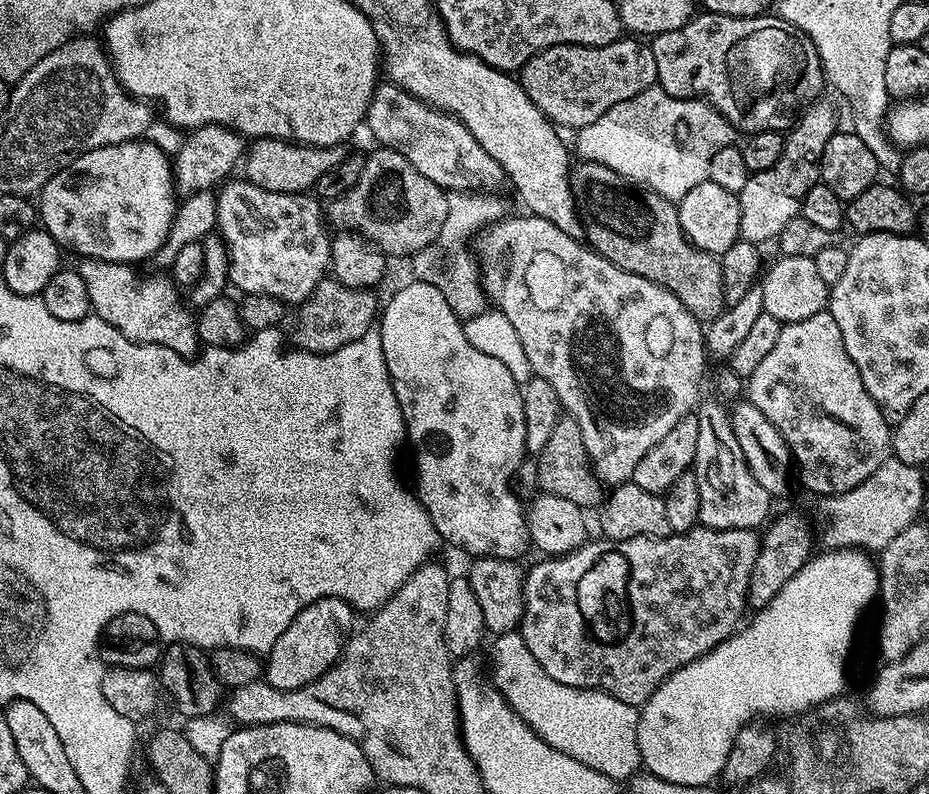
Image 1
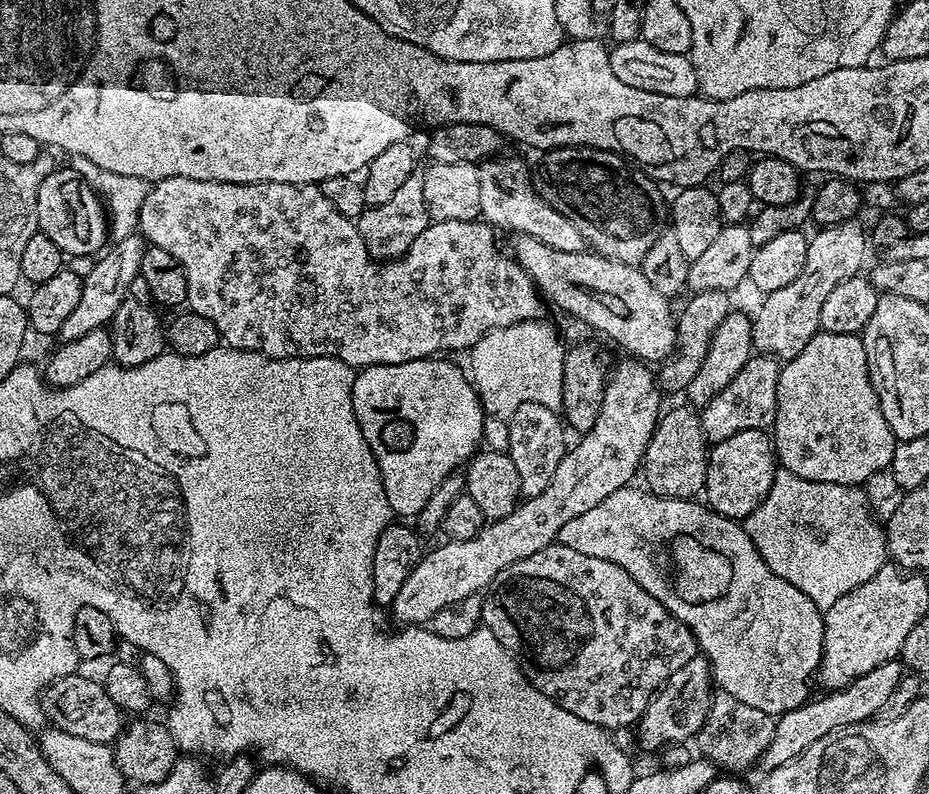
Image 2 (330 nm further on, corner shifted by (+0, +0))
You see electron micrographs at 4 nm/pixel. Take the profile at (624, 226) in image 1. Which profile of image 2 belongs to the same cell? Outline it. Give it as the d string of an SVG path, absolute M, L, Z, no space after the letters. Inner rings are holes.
M554 148L541 156L540 165L534 168L537 194L558 214L569 216L591 251L640 265L670 216L661 185L625 157L601 148Z

